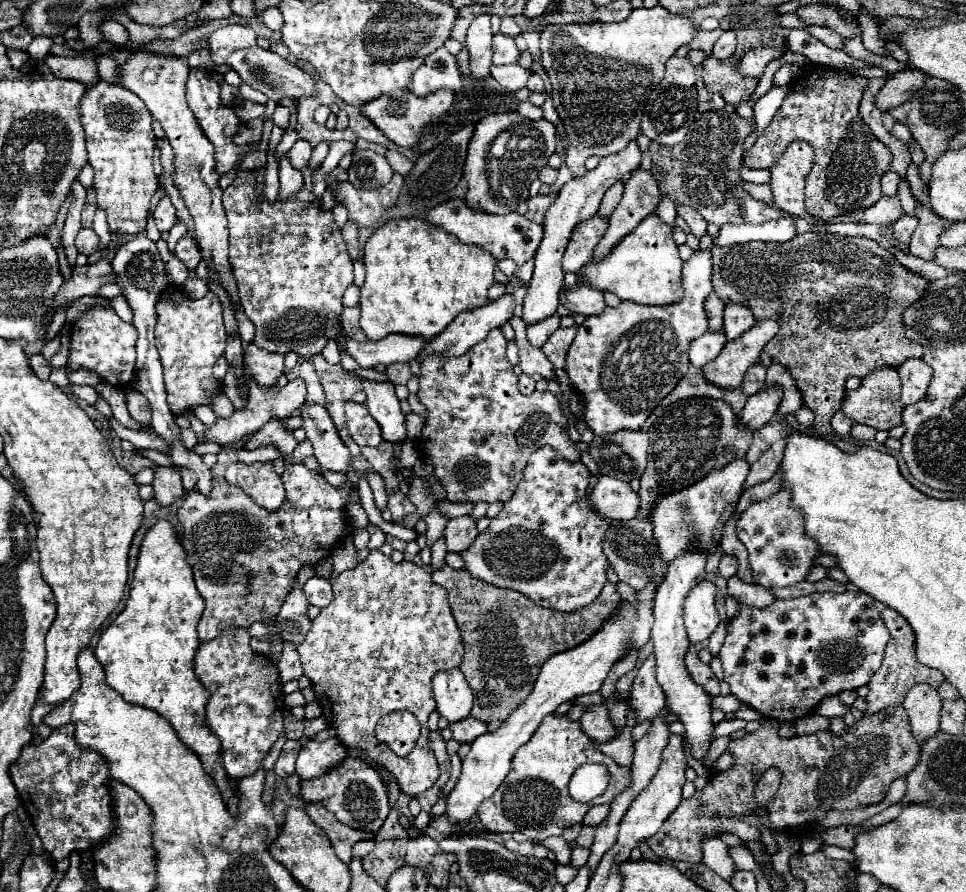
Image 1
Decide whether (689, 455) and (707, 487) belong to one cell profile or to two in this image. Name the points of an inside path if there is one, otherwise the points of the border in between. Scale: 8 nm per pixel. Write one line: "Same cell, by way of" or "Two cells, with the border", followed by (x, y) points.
Two cells, with the border (667, 496), (674, 492), (685, 490), (687, 487), (690, 487), (690, 484), (698, 483), (711, 471), (726, 467), (726, 464), (732, 463), (737, 459)

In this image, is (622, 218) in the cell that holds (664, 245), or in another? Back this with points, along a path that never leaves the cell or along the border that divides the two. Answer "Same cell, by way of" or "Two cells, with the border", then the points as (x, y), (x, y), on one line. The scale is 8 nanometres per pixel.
Two cells, with the border (591, 261), (598, 262), (598, 260), (603, 260), (627, 235), (633, 232), (633, 229), (645, 217), (656, 212)

